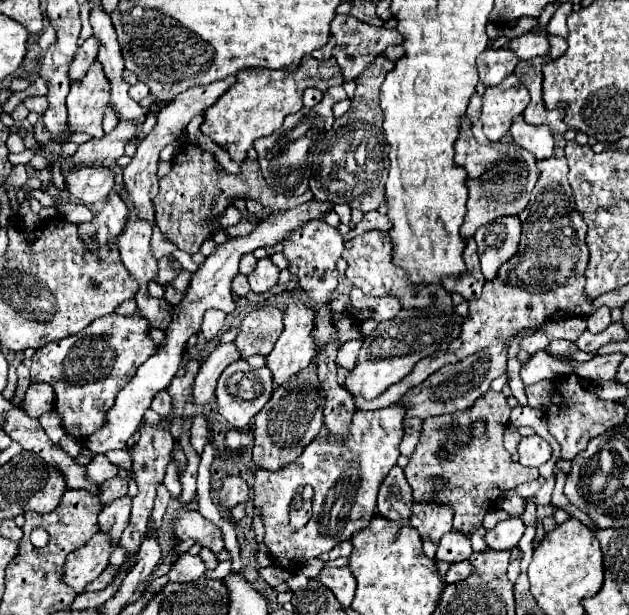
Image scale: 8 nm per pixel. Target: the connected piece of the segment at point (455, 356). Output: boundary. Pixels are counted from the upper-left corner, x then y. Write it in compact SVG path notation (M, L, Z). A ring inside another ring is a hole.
M534 57L528 61L518 61L514 69L514 75L528 87L532 97L528 107L524 109L524 121L532 125L550 125L556 139L554 155L538 163L540 177L536 181L528 207L518 215L522 221L522 239L518 253L500 267L500 273L496 273L496 281L486 281L484 291L476 301L468 301L468 319L462 325L460 337L448 345L446 355L434 353L432 357L424 357L424 361L418 361L416 369L412 369L408 377L390 385L380 397L372 401L354 397L356 409L382 409L394 405L400 399L400 395L424 381L442 365L454 365L464 357L470 357L494 343L500 343L496 339L512 337L520 329L534 327L544 321L558 321L564 317L588 317L592 313L590 299L582 293L582 267L586 267L590 257L584 241L586 225L580 217L580 211L574 205L574 195L568 183L568 165L564 159L564 133L568 131L568 125L564 125L564 109L544 109L542 63L544 57Z

